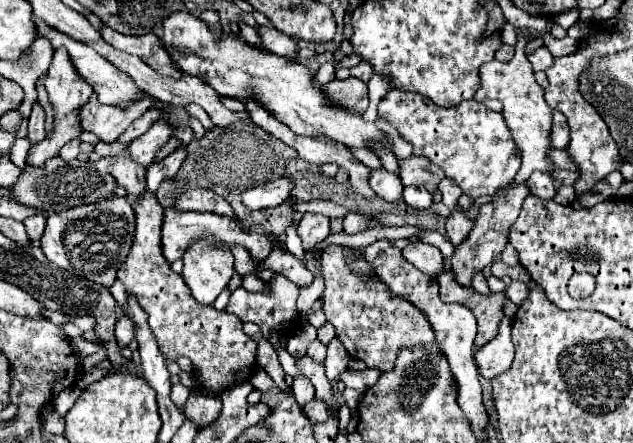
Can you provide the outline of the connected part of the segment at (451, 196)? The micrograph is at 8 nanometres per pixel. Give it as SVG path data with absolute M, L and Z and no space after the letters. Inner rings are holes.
M444 178L440 182L438 190L442 192L442 204L448 206L448 208L454 208L456 206L456 198L460 198L460 194L462 194L462 190L450 178Z

